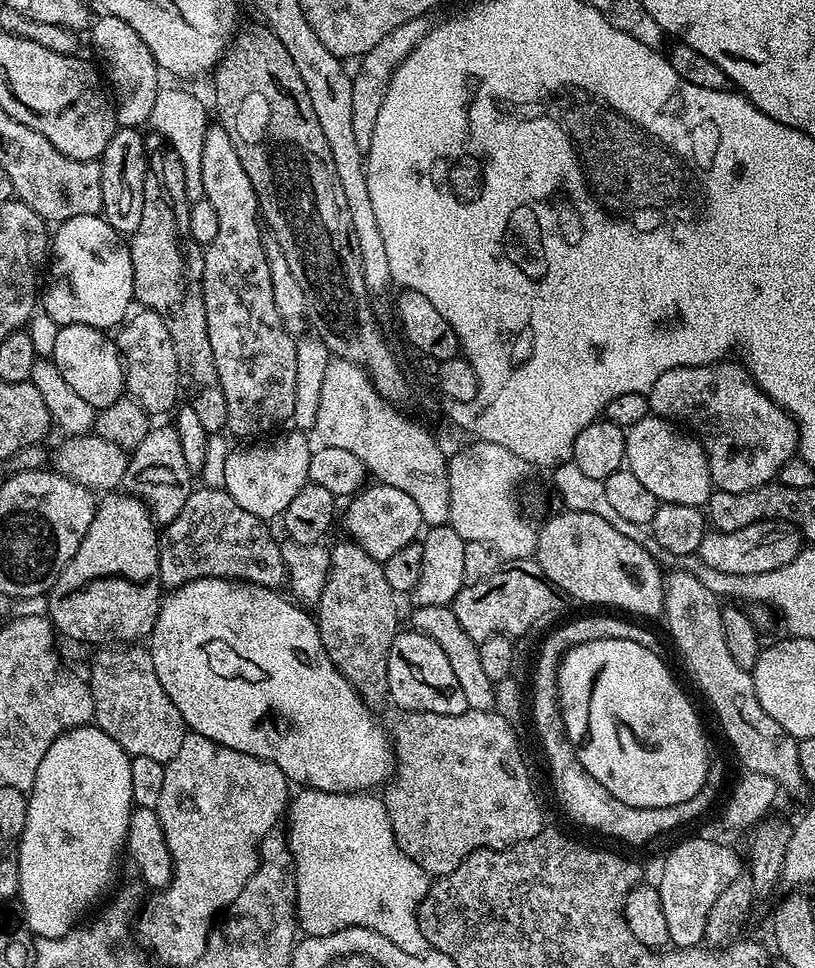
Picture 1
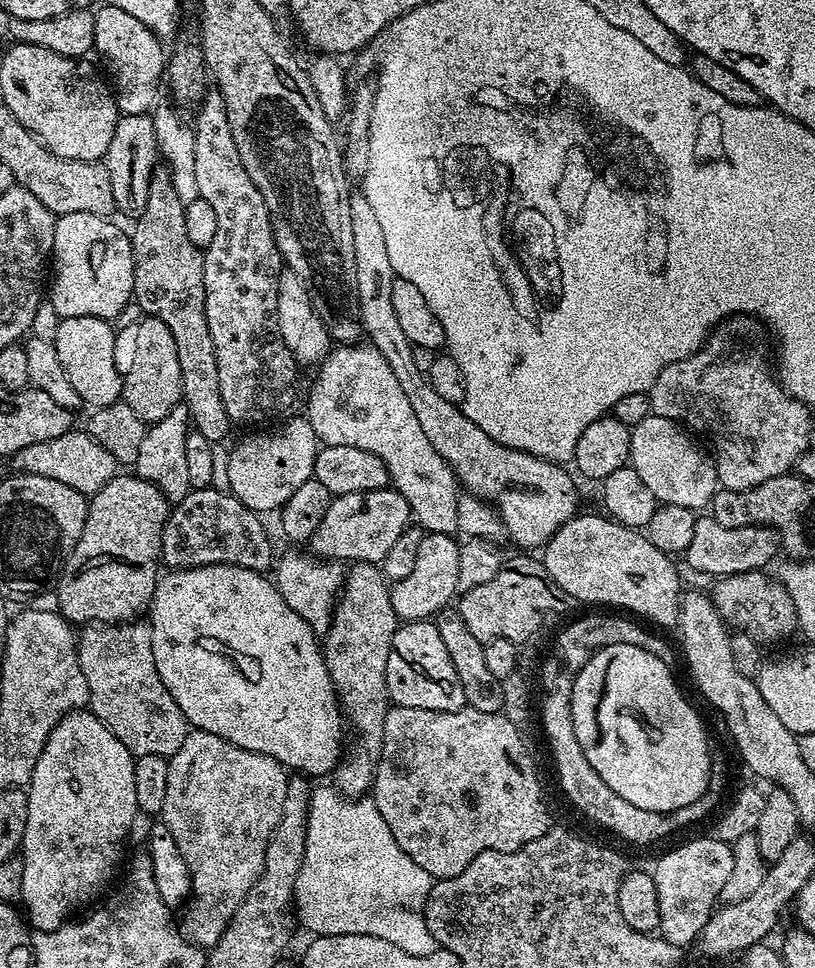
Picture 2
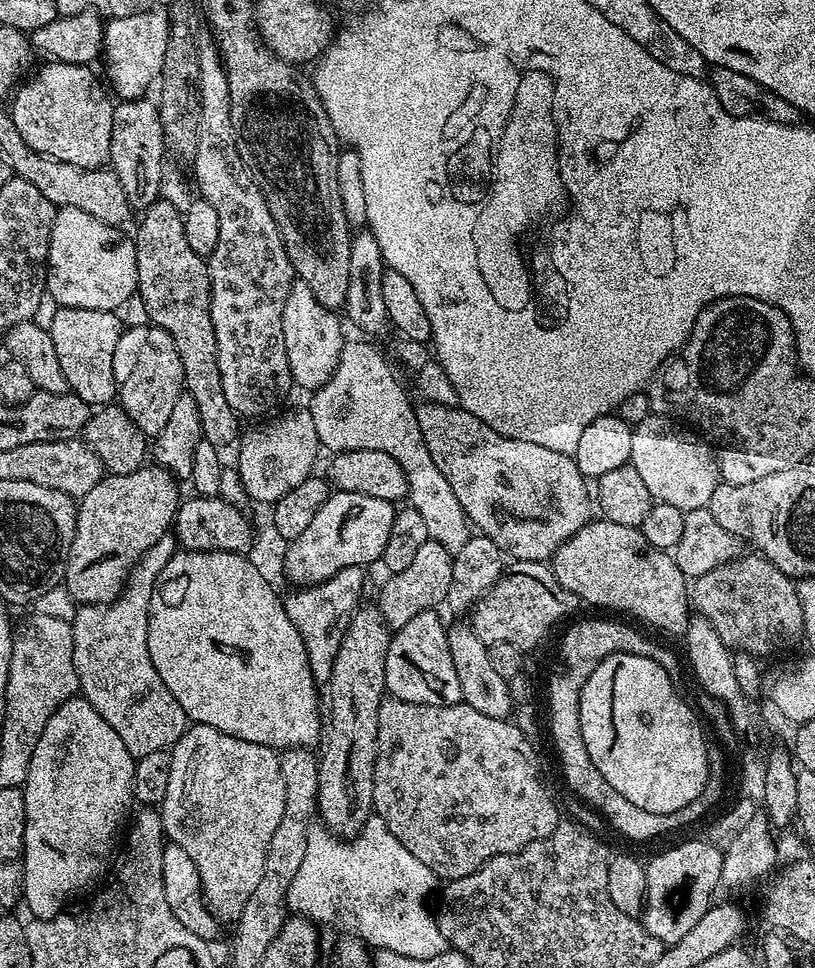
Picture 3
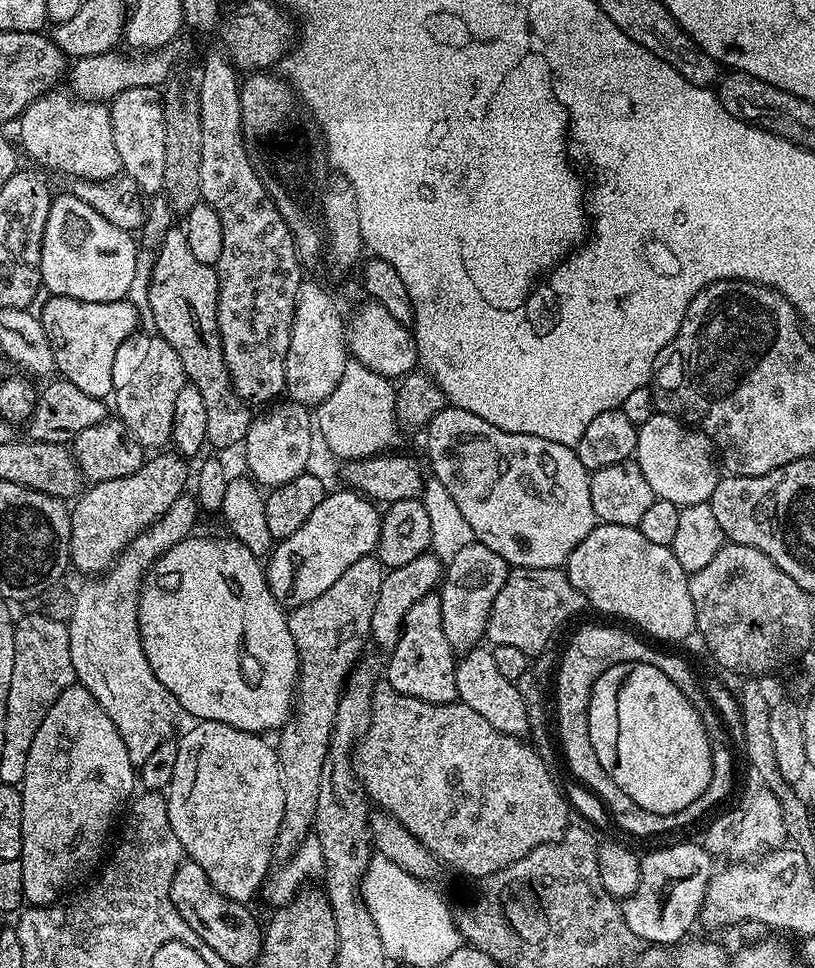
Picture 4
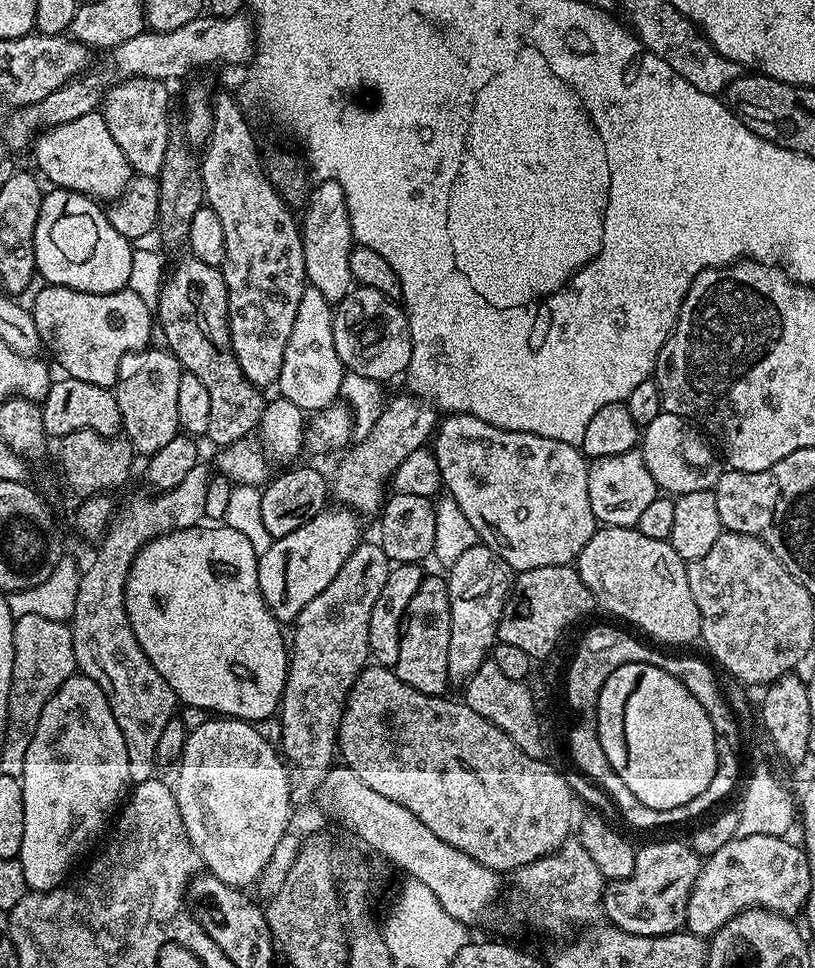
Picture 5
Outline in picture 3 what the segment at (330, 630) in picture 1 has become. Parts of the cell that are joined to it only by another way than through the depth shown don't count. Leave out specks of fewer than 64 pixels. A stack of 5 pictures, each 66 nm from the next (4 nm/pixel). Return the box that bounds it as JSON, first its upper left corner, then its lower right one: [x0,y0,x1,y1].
[316,607,390,838]

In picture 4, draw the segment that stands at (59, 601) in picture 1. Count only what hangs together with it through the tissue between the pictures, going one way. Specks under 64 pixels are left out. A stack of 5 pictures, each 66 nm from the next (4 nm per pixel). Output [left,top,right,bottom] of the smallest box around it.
[68,450,190,578]

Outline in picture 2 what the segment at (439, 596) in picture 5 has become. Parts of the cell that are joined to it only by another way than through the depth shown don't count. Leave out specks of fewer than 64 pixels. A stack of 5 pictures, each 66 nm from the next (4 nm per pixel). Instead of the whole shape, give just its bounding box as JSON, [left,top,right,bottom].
[386,620,466,712]

